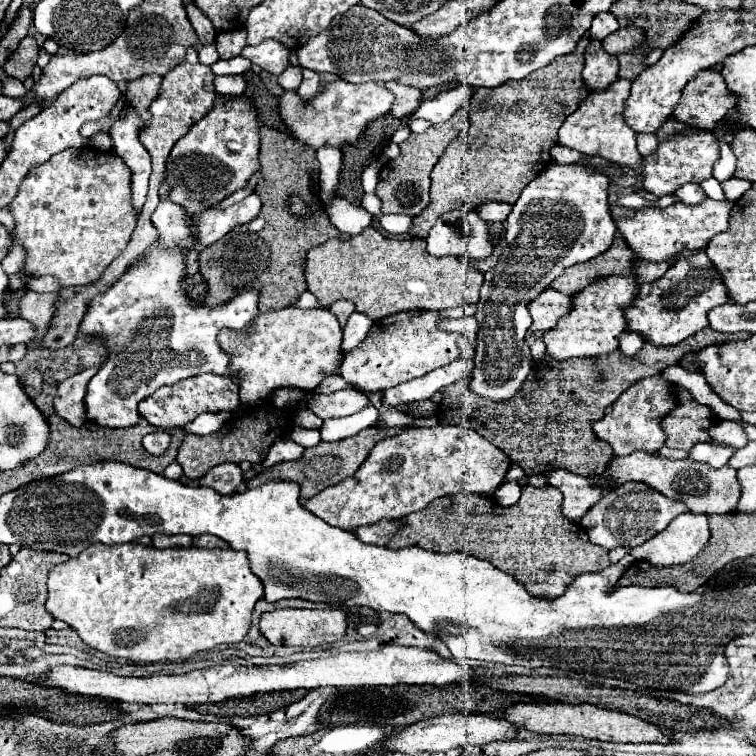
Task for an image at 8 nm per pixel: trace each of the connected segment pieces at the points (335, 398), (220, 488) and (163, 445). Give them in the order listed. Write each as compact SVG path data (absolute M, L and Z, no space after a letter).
M344 388L332 394L314 394L314 398L308 404L308 408L322 420L350 416L360 412L366 406L368 406L366 394L354 388Z
M218 464L214 468L210 468L202 478L200 478L200 486L212 488L218 494L234 494L236 488L244 482L242 478L242 470L238 464Z
M157 432L147 435L147 438L142 440L142 445L146 448L148 454L152 456L162 456L166 452L166 448L170 446L170 434Z

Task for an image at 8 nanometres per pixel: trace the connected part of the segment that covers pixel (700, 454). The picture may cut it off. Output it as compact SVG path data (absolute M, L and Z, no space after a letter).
M698 442L690 450L690 458L696 462L706 462L712 468L722 468L728 464L728 460L732 458L734 452L736 452L736 448L720 444L720 442Z

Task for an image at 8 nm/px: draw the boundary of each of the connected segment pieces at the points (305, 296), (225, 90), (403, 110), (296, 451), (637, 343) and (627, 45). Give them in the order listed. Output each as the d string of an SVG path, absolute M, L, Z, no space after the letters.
M308 290L302 293L300 298L298 298L298 302L294 302L292 306L294 306L294 308L306 308L306 310L308 310L308 308L320 308L316 296Z
M216 76L214 88L218 96L240 96L246 90L242 76Z
M386 82L386 84L380 84L380 86L384 86L386 90L390 90L396 96L394 106L392 106L392 114L396 118L404 118L406 114L414 112L422 103L422 92L416 88L404 86L400 82Z
M278 438L274 442L274 446L270 446L270 452L266 456L266 460L262 462L264 466L274 466L278 462L284 462L284 460L296 460L302 456L302 446L298 446L296 442L292 442L290 438Z
M626 330L622 336L620 336L620 350L626 354L626 356L634 356L640 352L640 348L644 346L646 340L642 340L642 336Z
M628 26L628 28L620 28L620 30L612 32L610 36L606 36L602 40L602 46L608 54L618 54L618 52L628 52L628 50L642 48L644 42L646 42L644 32L636 26Z

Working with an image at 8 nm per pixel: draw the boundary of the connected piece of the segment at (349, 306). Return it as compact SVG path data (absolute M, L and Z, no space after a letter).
M338 300L338 302L334 302L334 304L330 306L330 310L336 314L340 326L346 326L348 316L354 312L354 304L352 304L350 300Z

